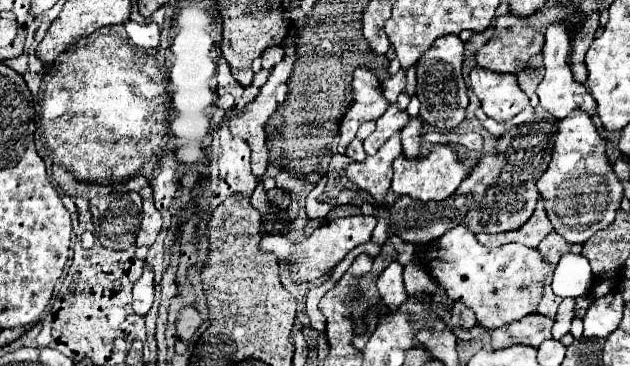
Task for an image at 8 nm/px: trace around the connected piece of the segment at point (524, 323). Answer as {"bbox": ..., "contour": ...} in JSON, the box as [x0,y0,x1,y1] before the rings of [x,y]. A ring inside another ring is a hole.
{"bbox":[491,314,553,350],"contour":[[[529,314],[517,322],[501,326],[491,332],[491,344],[495,350],[509,348],[515,344],[527,344],[539,348],[539,344],[551,338],[553,320],[541,314]]]}

